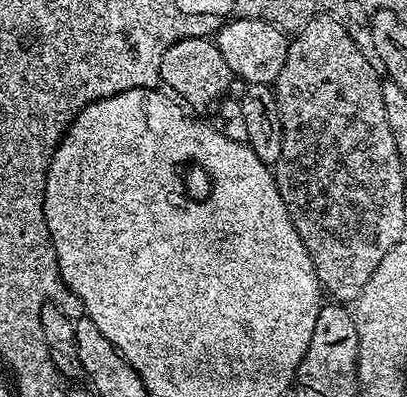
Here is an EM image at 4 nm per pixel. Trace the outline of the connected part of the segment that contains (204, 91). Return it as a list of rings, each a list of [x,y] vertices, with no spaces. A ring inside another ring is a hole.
[[[196,34],[184,36],[182,40],[175,40],[170,44],[159,62],[159,74],[161,75],[160,83],[166,84],[164,87],[190,109],[216,109],[217,105],[228,97],[229,83],[234,80],[233,71],[227,66],[227,58],[223,58],[217,43],[209,36]]]

